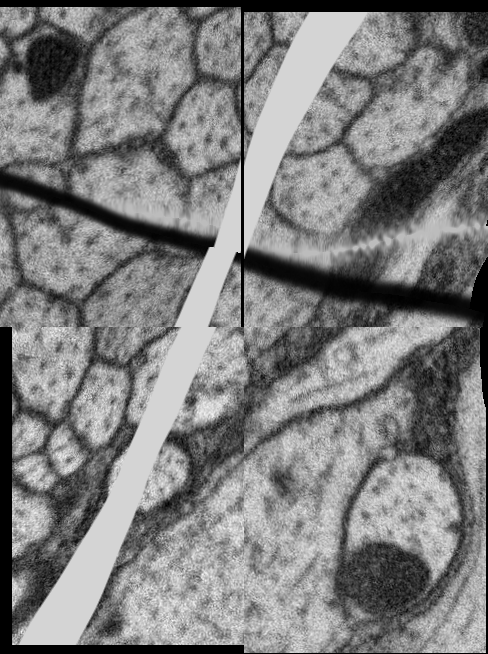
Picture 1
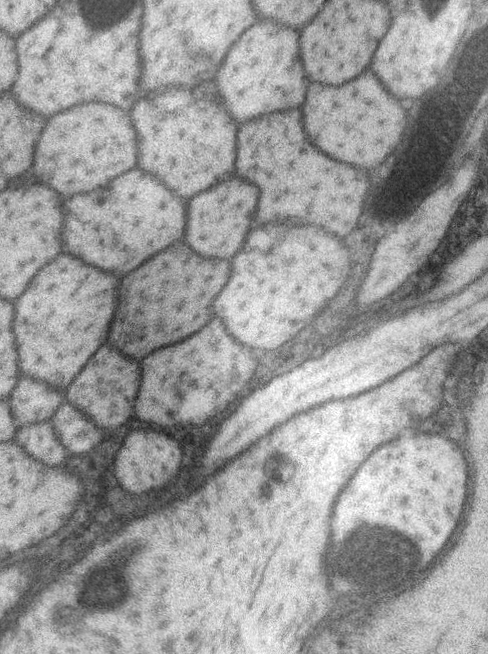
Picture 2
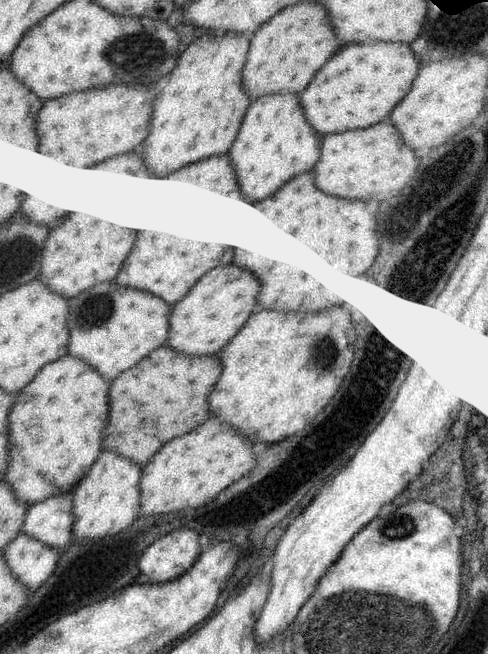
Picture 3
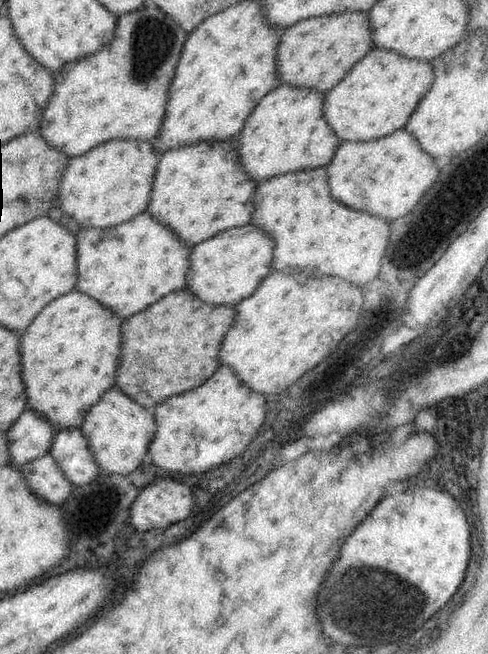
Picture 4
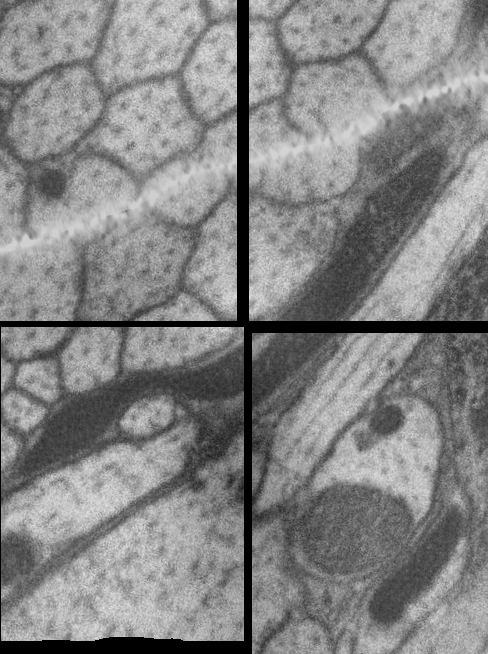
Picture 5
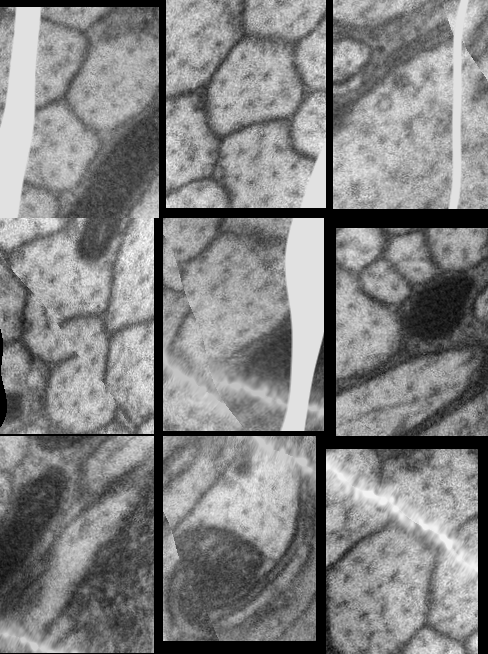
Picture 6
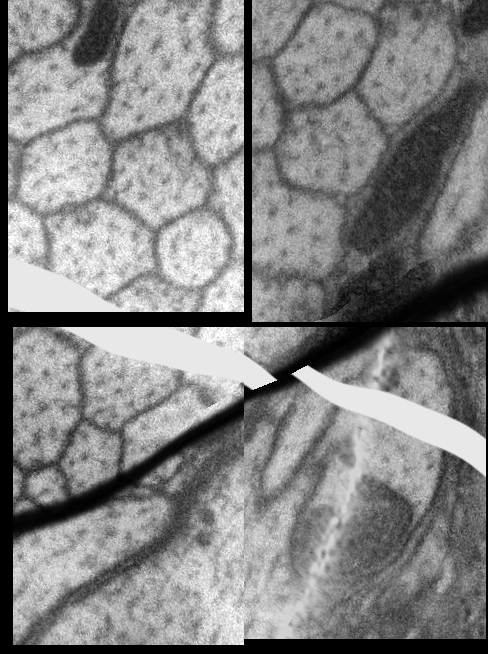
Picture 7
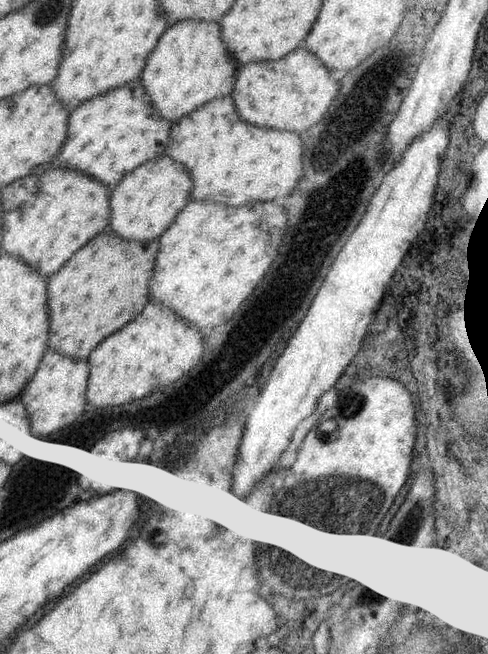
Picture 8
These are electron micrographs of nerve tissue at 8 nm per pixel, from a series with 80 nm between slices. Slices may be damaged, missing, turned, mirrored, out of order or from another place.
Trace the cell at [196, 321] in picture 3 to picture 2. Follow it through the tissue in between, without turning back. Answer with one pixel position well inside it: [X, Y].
[219, 221]

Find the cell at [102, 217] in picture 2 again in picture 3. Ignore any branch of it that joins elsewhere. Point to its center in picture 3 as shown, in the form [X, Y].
[111, 325]

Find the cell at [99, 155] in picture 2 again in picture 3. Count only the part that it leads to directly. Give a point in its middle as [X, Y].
[89, 248]

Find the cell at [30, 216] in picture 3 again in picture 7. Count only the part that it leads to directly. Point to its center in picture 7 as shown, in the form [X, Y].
[69, 82]

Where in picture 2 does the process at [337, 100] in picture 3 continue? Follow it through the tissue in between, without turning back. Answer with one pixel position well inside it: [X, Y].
[337, 45]

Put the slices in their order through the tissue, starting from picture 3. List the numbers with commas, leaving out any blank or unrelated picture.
3, 5, 8, 7, 6, 4, 1, 2

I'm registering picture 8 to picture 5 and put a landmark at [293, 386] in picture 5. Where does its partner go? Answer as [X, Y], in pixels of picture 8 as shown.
[246, 385]

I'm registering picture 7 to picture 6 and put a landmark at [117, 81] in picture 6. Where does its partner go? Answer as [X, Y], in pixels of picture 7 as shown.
[409, 69]

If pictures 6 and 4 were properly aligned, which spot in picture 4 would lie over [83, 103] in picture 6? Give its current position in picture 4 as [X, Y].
[420, 135]

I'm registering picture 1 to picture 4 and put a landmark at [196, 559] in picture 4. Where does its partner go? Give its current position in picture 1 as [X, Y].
[199, 536]

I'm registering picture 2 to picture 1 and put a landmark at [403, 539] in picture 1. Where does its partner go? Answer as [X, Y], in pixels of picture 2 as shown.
[395, 518]

